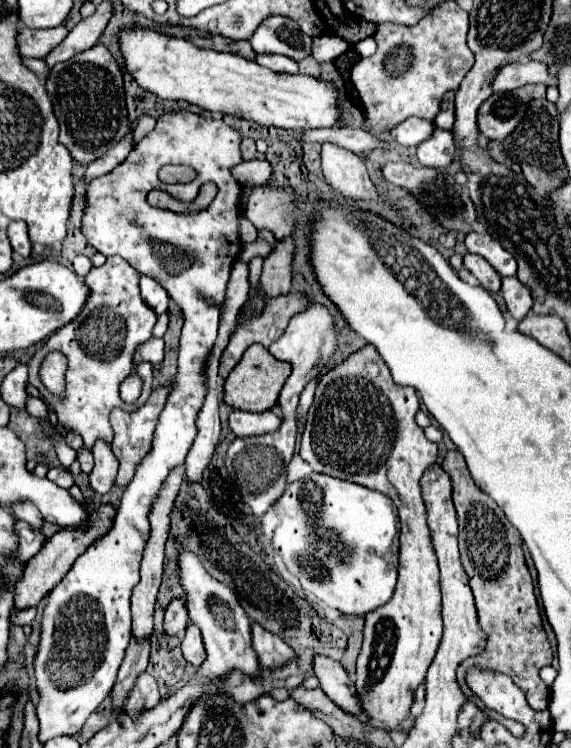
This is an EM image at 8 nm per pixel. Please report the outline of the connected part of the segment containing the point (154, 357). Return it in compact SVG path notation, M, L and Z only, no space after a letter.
M150 337L140 349L136 349L136 361L148 361L148 363L160 363L164 359L164 339Z

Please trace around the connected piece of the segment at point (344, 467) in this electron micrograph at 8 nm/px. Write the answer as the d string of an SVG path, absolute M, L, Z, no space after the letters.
M368 345L346 361L330 369L324 377L320 377L314 403L308 411L308 423L302 435L300 457L316 471L336 479L352 481L358 485L376 489L388 495L398 507L400 515L400 567L398 567L398 583L392 599L366 615L364 627L364 645L356 665L356 689L362 701L362 709L378 727L386 727L394 731L402 725L404 717L410 713L414 691L424 681L426 671L436 655L442 637L442 617L440 617L440 575L436 551L432 549L432 537L426 523L426 507L422 501L420 477L422 473L436 461L438 445L428 441L424 429L416 425L414 417L420 409L420 401L416 389L400 387L392 381L390 369L374 349Z

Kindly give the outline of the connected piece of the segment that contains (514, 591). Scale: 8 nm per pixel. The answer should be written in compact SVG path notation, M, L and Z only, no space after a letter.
M448 451L442 467L452 477L452 499L458 511L460 525L458 541L462 567L470 577L478 619L488 635L486 651L480 657L464 661L460 667L482 667L512 677L512 681L524 691L528 705L536 711L544 711L548 709L550 689L538 677L538 671L544 665L552 663L552 649L548 635L542 627L532 577L524 561L522 537L518 529L506 519L504 511L482 489L478 489L476 483L472 483L472 475L468 473L464 455L460 451Z

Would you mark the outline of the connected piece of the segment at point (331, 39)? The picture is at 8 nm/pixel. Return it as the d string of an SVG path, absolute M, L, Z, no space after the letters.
M324 33L324 35L313 38L311 55L318 63L328 63L328 61L334 61L336 57L340 57L348 49L349 44L345 40Z

